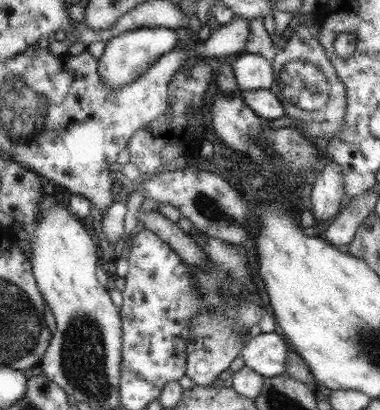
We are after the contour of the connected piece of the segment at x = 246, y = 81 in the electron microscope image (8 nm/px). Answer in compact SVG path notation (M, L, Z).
M241 53L230 59L239 90L269 90L273 82L271 61L258 54Z

